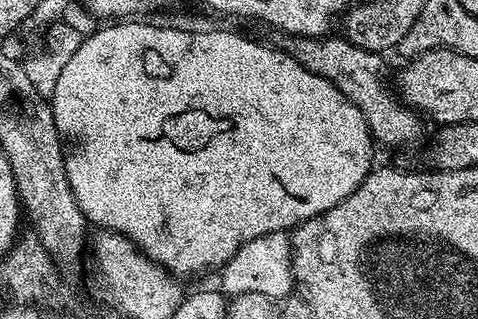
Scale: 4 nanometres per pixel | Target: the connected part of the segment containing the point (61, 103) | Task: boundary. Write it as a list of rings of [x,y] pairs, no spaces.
[[[116,21],[111,25],[104,25],[101,31],[94,32],[92,36],[84,37],[78,46],[78,51],[74,53],[74,57],[71,57],[70,61],[66,63],[66,67],[62,69],[62,73],[59,74],[57,85],[54,86],[50,96],[52,115],[56,118],[56,128],[65,146],[66,177],[70,181],[74,201],[78,201],[85,220],[89,224],[97,223],[97,228],[117,231],[120,235],[125,235],[126,238],[132,240],[132,244],[139,251],[144,253],[145,257],[153,259],[159,267],[165,267],[171,275],[177,277],[204,275],[207,271],[213,270],[212,272],[215,272],[223,267],[226,261],[230,261],[230,257],[234,257],[234,253],[239,247],[246,245],[246,241],[254,241],[254,237],[262,237],[266,233],[274,233],[275,231],[291,232],[299,223],[305,223],[308,219],[326,213],[326,209],[334,209],[334,205],[338,205],[338,201],[342,201],[347,195],[354,193],[354,189],[358,189],[358,185],[366,178],[368,172],[373,170],[372,147],[374,148],[374,140],[368,132],[368,122],[365,121],[359,107],[355,107],[333,83],[310,73],[302,65],[298,65],[298,61],[294,61],[294,57],[290,57],[279,46],[263,47],[262,44],[255,43],[254,40],[247,39],[246,36],[239,35],[236,31],[183,31],[180,27],[155,27],[152,23],[144,22],[148,21]]]

